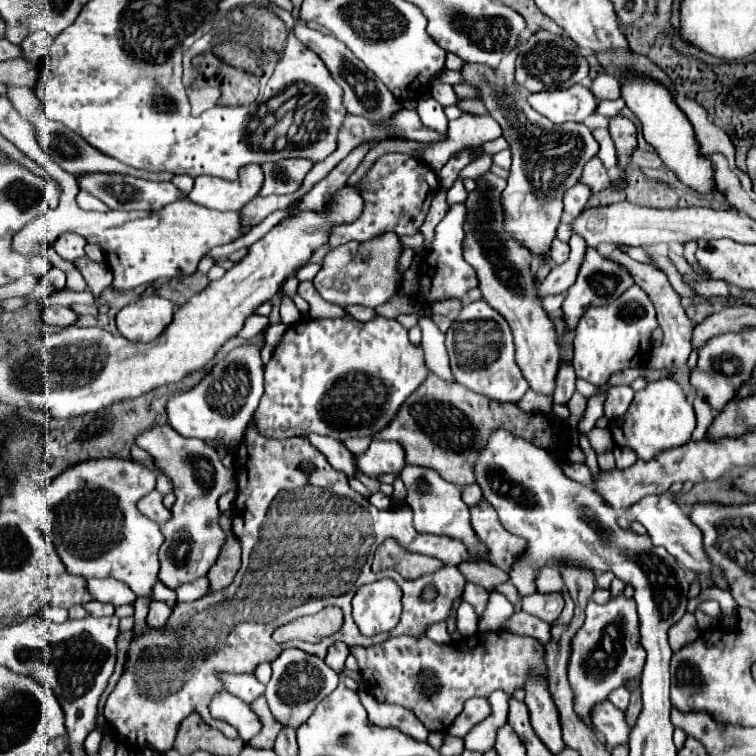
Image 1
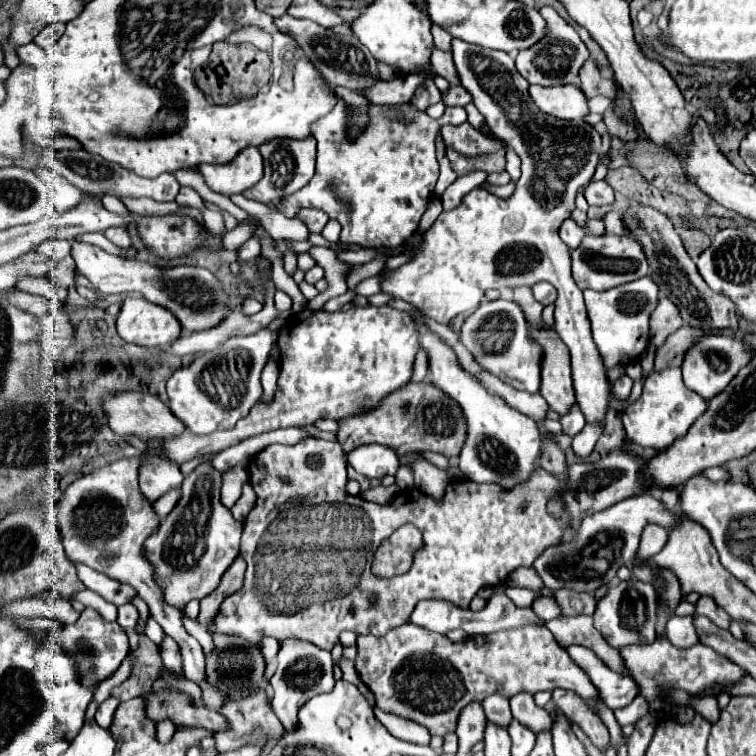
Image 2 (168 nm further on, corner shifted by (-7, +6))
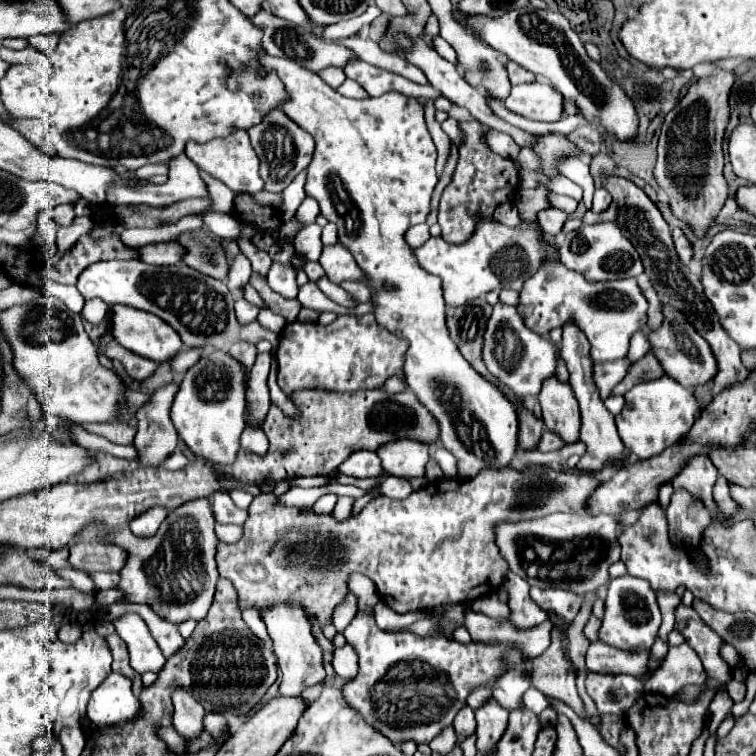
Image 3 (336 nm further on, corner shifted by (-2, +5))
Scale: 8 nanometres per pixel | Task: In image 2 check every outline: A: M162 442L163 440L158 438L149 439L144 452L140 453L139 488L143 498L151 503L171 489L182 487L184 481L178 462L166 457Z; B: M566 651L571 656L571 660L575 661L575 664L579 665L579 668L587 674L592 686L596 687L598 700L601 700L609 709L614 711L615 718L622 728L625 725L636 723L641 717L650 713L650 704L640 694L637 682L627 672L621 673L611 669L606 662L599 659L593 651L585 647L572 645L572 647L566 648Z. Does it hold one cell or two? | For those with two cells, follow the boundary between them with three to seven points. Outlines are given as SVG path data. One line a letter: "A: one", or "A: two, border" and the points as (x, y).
A: one
B: two, border (639, 693), (629, 704), (614, 711)

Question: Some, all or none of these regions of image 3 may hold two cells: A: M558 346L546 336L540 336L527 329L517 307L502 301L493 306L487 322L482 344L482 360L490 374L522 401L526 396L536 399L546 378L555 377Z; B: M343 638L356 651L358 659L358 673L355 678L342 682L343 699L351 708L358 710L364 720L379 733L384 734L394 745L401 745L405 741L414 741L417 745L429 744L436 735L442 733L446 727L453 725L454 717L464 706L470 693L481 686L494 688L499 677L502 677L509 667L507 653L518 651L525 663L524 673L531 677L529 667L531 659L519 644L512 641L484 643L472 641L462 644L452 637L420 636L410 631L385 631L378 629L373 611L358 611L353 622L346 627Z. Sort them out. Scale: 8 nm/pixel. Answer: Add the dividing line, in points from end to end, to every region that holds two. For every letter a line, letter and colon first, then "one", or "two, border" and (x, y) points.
A: one
B: one

